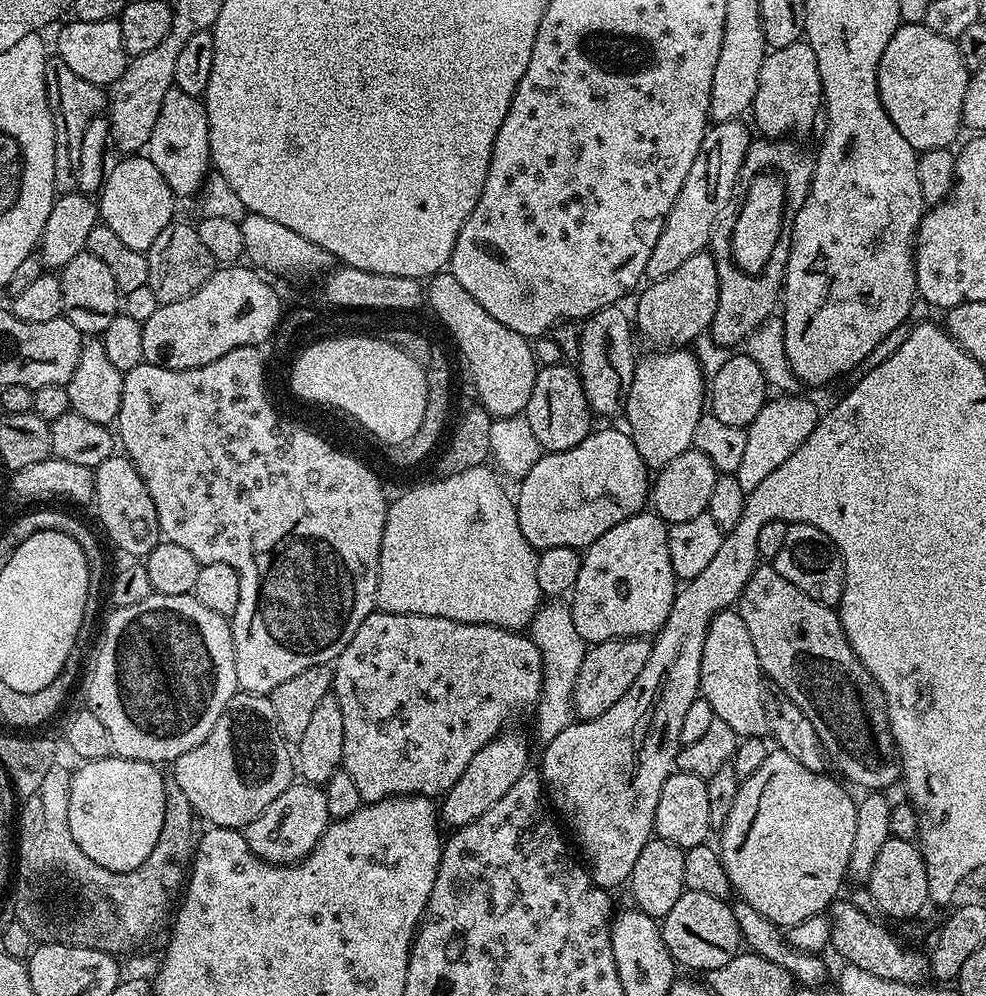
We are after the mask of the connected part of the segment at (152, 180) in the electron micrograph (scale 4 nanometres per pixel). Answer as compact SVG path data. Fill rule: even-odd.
M128 154L116 165L107 169L104 177L104 187L98 193L98 207L100 220L114 234L118 234L121 242L126 242L130 250L147 253L150 246L154 246L154 238L166 230L166 226L173 223L178 198L166 186L166 178L158 174L158 166L150 162L147 155Z

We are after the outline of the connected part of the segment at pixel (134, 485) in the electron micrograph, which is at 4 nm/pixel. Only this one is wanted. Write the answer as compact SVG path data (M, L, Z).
M123 454L106 458L95 468L94 509L104 532L125 552L128 558L146 558L154 546L162 543L158 514L154 510L154 498L146 490L146 480L140 477L131 460Z

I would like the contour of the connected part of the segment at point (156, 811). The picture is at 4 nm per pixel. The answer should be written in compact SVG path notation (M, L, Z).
M115 754L79 767L72 772L68 811L74 842L86 858L106 870L121 874L134 870L146 862L161 833L166 814L165 773L157 765Z

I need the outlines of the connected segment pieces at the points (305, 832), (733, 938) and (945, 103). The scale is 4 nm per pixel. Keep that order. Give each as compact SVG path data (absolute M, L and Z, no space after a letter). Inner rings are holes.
M294 782L254 822L243 829L246 842L250 850L260 860L268 864L283 864L291 866L300 863L314 850L314 846L322 838L330 823L328 807L326 806L326 794L323 787Z
M685 891L674 902L670 914L659 921L662 942L670 950L672 959L681 969L697 968L701 974L715 972L718 966L726 966L742 951L742 939L733 905L728 900L710 898L710 894Z
M901 24L894 38L890 38L876 71L878 94L886 114L890 114L890 122L898 126L898 134L902 134L917 153L955 145L956 135L962 132L962 102L966 98L969 75L956 41L934 34L925 24Z

